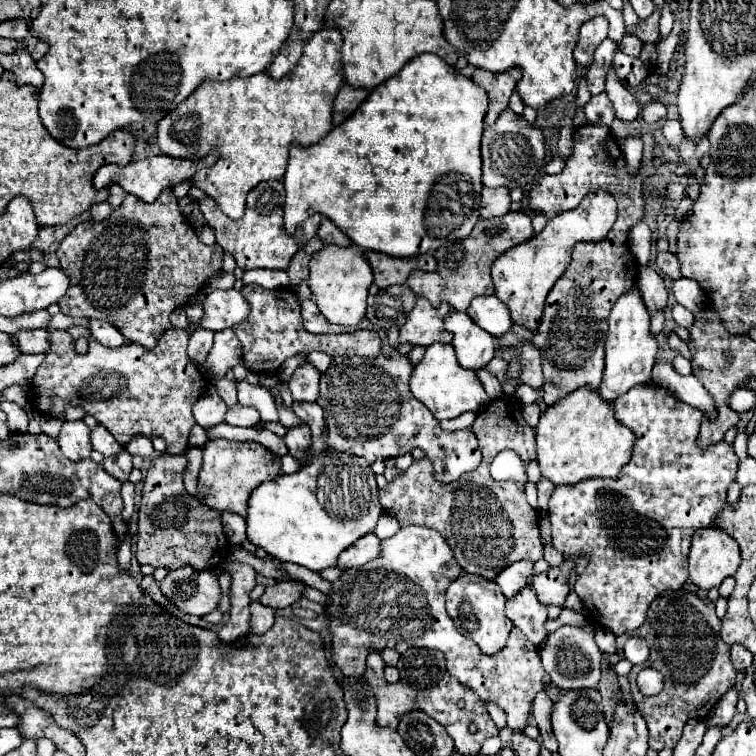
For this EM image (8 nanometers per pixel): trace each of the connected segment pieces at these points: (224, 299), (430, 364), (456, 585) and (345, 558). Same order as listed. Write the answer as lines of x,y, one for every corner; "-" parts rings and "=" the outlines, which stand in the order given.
235,288
231,290
213,290
203,300
203,318
199,324
193,324
193,330
205,328
211,332
219,332
225,328
233,328
243,322
249,314
247,302
243,294
=
431,344
423,360
415,366
409,386
413,396
421,400
439,422
457,418
463,412
481,412
481,408
489,404
489,396
485,394
475,372
465,370
457,364
455,350
451,344
=
461,574
449,586
445,596
447,596
447,614
453,618
457,630
461,630
463,636
471,638
483,654
495,654
505,646
513,624
505,614
505,596
501,594
495,582
471,574
=
367,534
363,538
359,538
355,544
351,544
351,548
347,548
347,552
343,552
343,556
339,556
337,568
347,570
353,566
363,566
369,560
373,560
375,556
379,556
379,538
375,534

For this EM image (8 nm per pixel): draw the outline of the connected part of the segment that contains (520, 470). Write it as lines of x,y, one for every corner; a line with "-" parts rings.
505,450
501,452
499,456
496,456
491,463
491,474
495,480
517,480
517,482
527,482
527,474
525,474
525,466
521,462
521,458
511,452
511,450

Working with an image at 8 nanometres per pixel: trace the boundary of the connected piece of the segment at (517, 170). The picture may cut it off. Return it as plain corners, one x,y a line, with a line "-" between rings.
503,110
499,120
493,126
485,126
481,140
481,158
483,158
483,186
489,188
523,188
531,184
541,168
545,166
545,142
541,128
531,126
513,110

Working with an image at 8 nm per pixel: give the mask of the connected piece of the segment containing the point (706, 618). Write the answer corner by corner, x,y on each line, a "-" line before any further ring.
667,590
649,606
645,624
633,632
633,636
647,640
651,648
645,666
653,666
665,674
663,692
655,698
645,698
635,682
641,666
633,666
629,672
633,700
647,720
649,746
653,750
673,748
681,738
683,726
693,718
703,720
721,696
735,686
737,672
729,660
731,648
723,644
719,630
721,620
715,614
715,604
685,590

